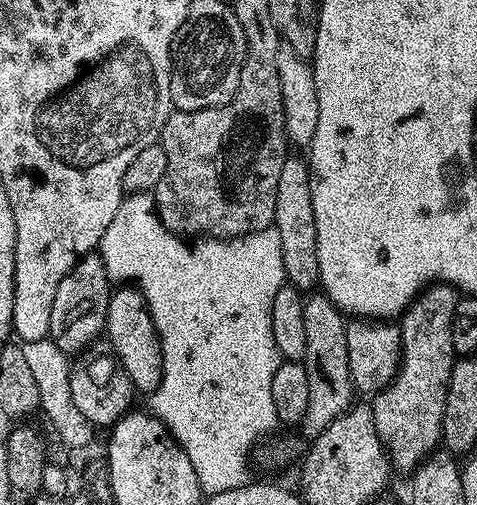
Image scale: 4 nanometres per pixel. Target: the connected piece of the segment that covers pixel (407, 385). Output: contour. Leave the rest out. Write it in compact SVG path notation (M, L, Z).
M433 284L417 294L416 298L403 314L399 315L398 325L402 336L402 352L400 353L400 370L394 381L385 390L371 395L370 413L374 420L374 428L380 441L390 451L390 462L400 470L415 471L421 462L427 459L442 442L442 420L446 412L446 392L450 384L452 363L457 357L450 340L450 320L454 316L454 308L458 291L455 286Z

